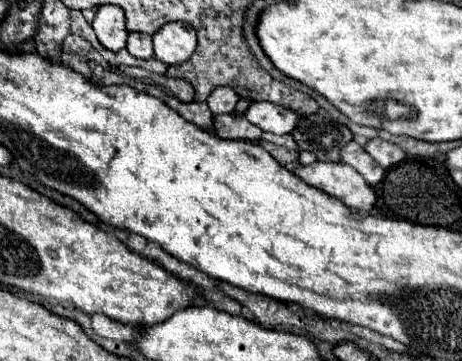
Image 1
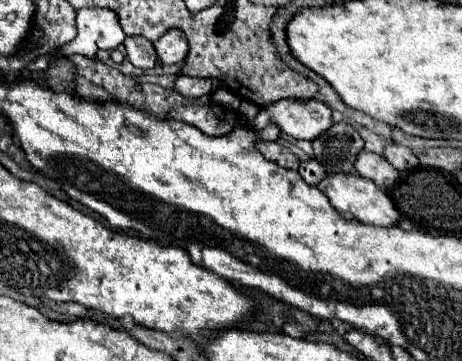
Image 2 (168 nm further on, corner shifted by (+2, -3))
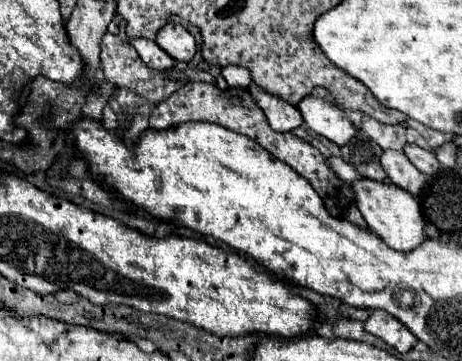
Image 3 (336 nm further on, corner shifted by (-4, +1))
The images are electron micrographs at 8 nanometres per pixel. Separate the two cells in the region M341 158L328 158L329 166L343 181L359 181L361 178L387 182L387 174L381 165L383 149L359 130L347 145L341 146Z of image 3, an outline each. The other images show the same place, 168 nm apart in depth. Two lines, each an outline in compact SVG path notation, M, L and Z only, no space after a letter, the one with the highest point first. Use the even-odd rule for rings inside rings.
M359 130L347 145L341 146L341 151L341 159L352 165L361 178L379 182L388 181L381 165L382 147L362 130Z
M331 156L328 158L328 162L332 170L335 171L336 175L341 177L343 181L353 182L361 179L358 171L356 171L352 165L346 163L346 161L342 160L341 158Z

